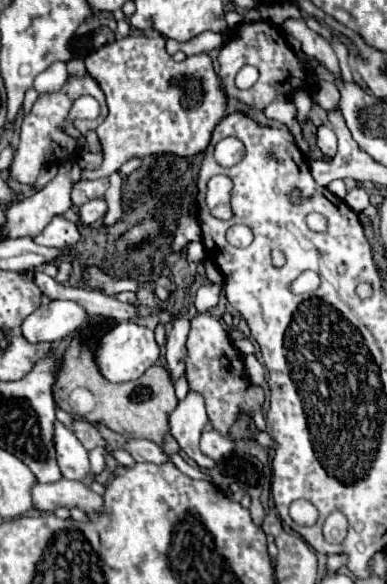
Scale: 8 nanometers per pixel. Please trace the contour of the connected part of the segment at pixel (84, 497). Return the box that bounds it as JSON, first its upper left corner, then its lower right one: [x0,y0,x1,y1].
[33,479,105,513]

